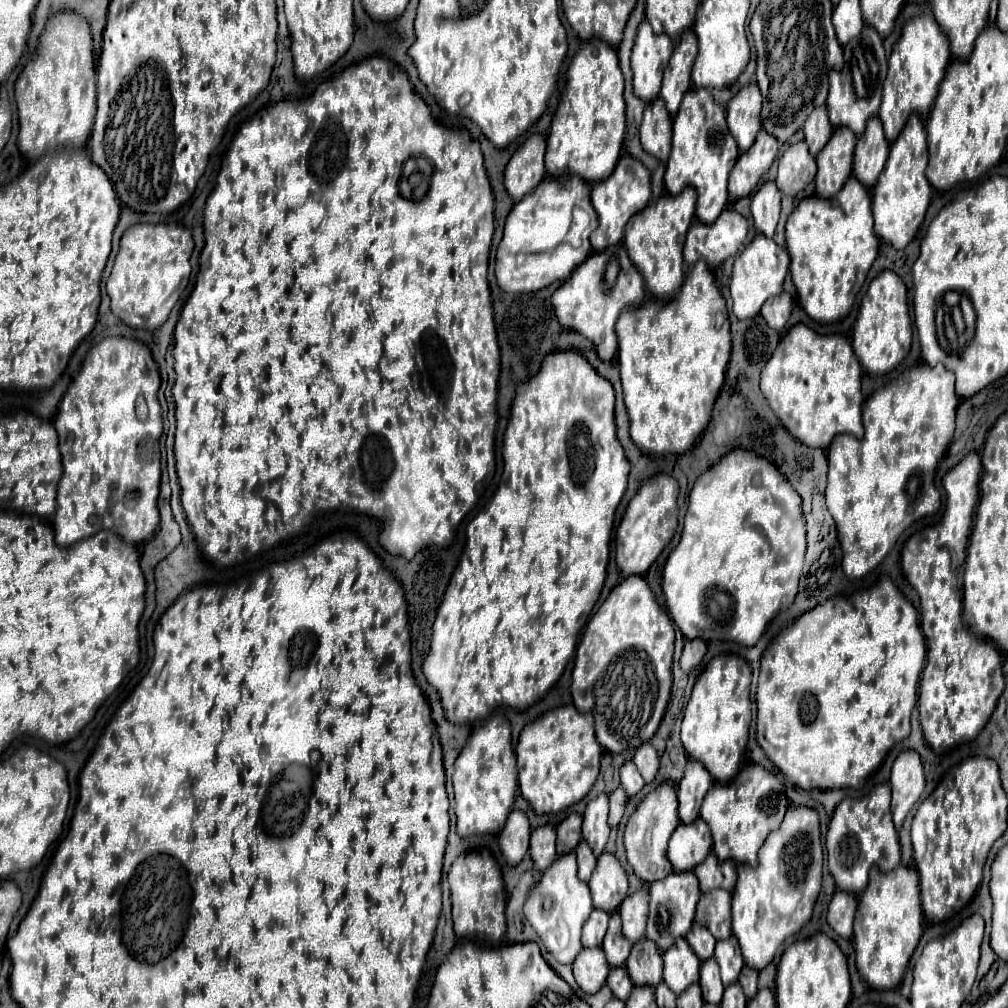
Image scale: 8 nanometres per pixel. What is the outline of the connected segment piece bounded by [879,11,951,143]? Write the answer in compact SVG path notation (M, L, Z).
M931 11L921 13L913 19L909 19L903 25L899 41L893 45L893 51L889 55L889 71L887 79L883 83L883 101L879 109L879 119L883 123L883 131L889 143L893 143L903 129L907 117L911 113L917 113L925 117L937 97L939 83L943 79L943 73L949 65L951 51L947 47L947 35L943 35L941 27L935 23L935 17Z

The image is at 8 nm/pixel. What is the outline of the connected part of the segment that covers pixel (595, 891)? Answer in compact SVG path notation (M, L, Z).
M603 853L597 859L597 867L591 875L589 889L593 895L593 907L603 911L615 911L627 897L627 875L613 853Z

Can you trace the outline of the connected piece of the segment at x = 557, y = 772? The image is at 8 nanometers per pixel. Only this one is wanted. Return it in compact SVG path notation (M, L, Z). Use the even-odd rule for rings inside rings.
M563 705L539 715L525 725L515 745L521 795L539 815L557 813L581 801L597 779L601 753L603 747L595 739L591 713L581 713L573 705Z

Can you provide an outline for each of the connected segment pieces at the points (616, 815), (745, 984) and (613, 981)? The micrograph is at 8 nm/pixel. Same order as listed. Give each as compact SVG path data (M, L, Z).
M617 787L617 791L611 793L609 805L611 805L609 825L611 825L611 827L617 827L619 821L621 821L621 817L623 817L623 813L625 813L625 805L627 805L627 795L625 795L623 787Z
M745 965L741 975L739 975L739 983L741 983L741 987L749 999L755 997L755 993L757 993L757 969Z
M611 967L609 971L609 977L607 977L607 985L611 987L613 995L621 1001L625 1001L633 989L633 983L631 983L631 977L627 975L627 969L625 967Z

